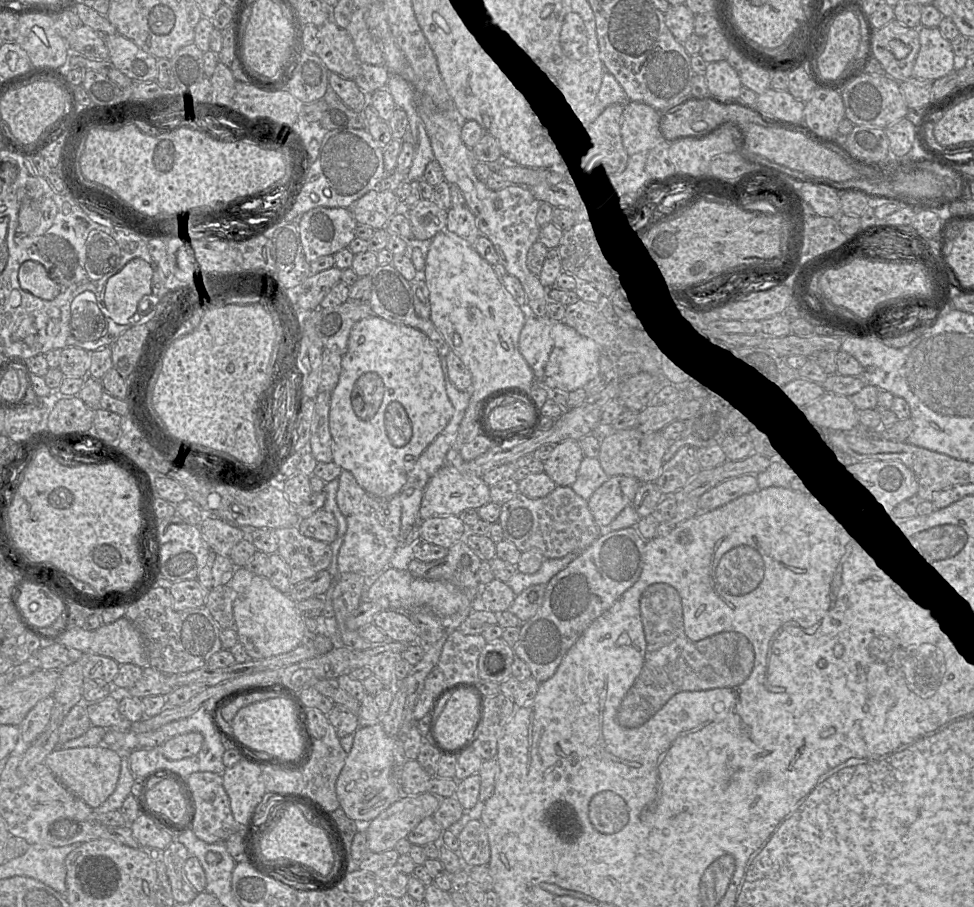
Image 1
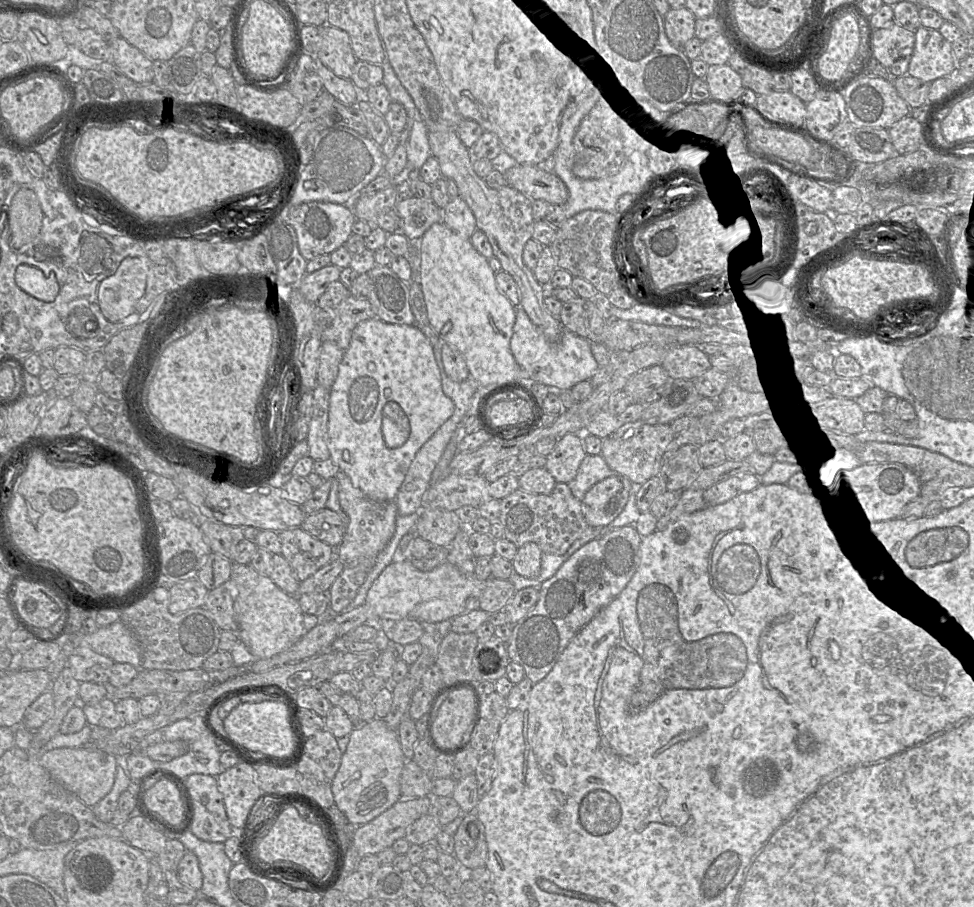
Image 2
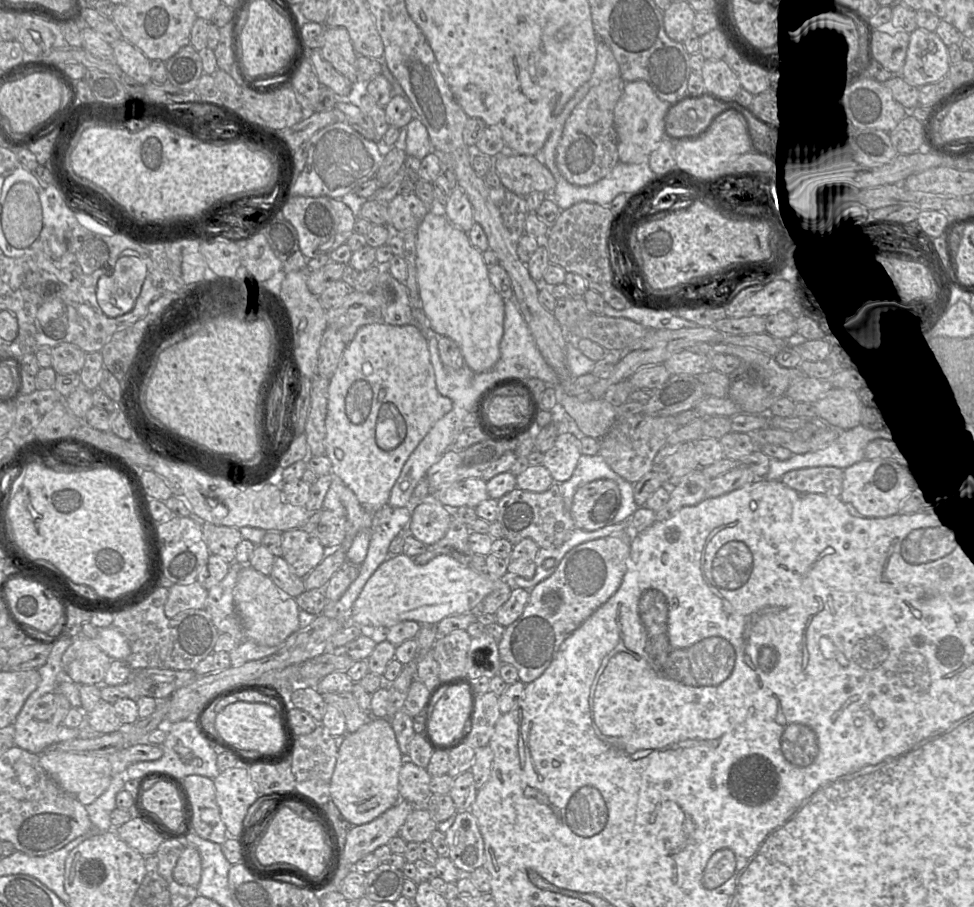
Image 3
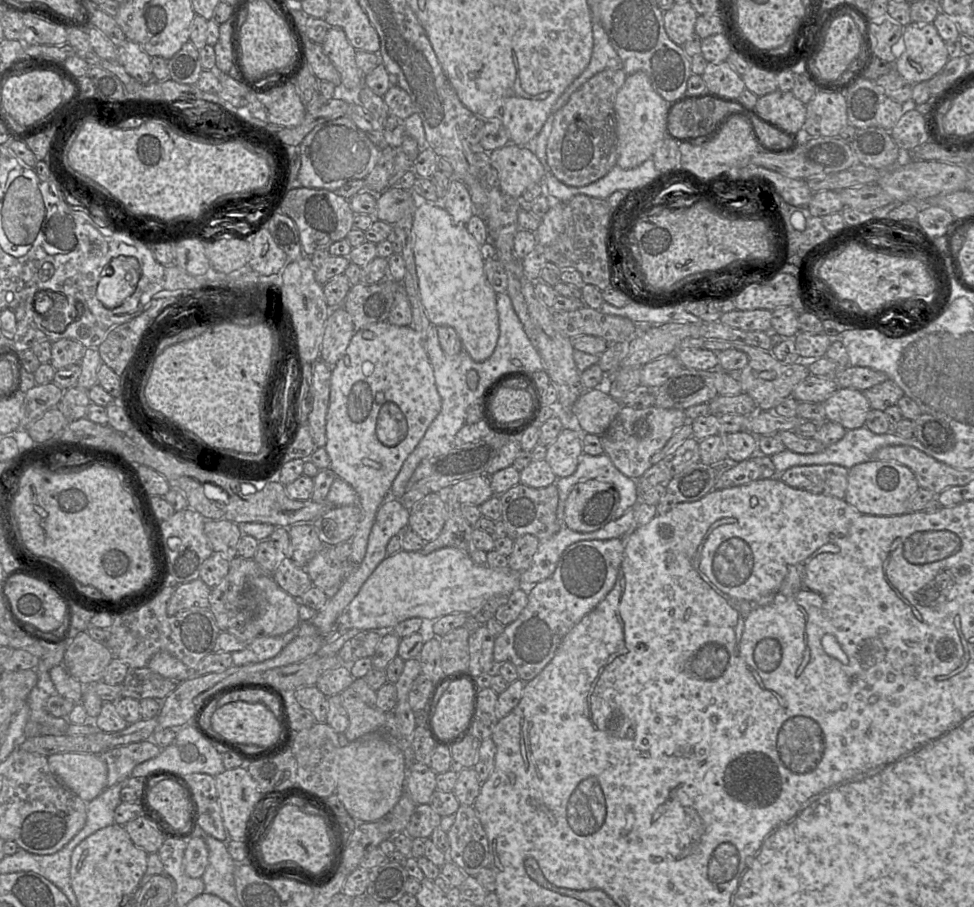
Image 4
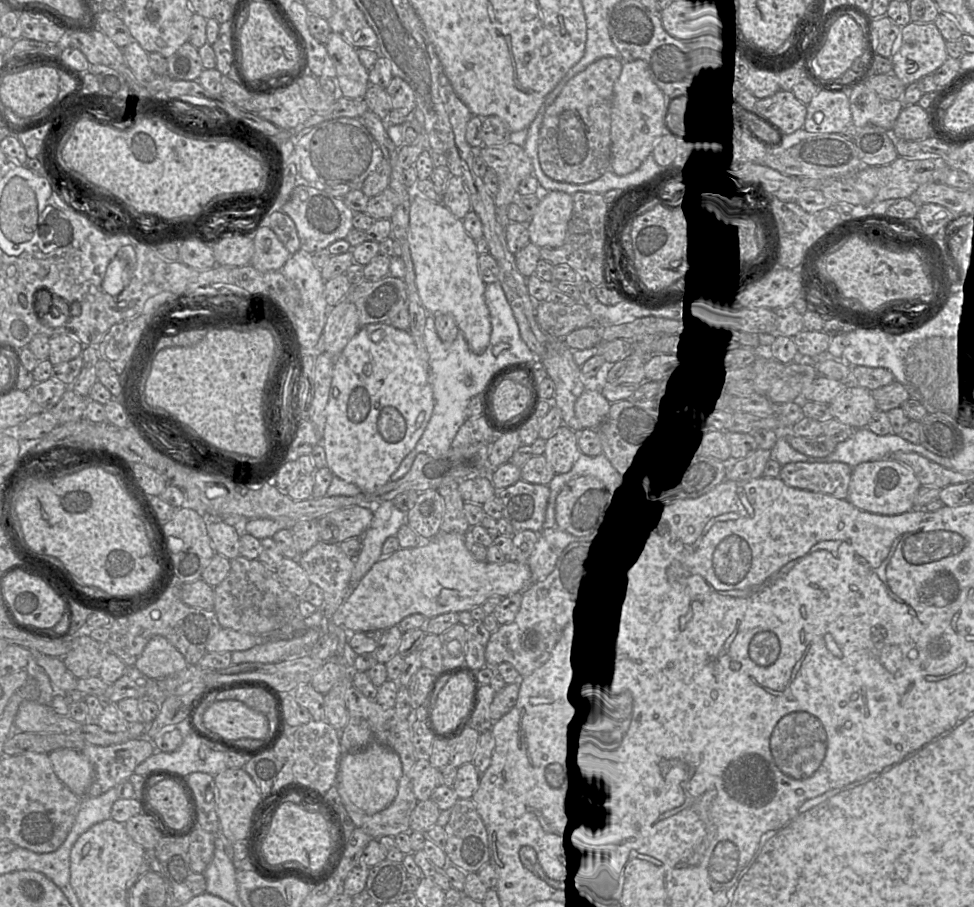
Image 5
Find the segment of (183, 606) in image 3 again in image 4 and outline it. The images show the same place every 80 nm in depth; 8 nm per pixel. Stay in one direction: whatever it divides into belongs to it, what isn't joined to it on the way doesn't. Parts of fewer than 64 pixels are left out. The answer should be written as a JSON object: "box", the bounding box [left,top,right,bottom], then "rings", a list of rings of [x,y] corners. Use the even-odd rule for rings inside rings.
{"box":[167,578,210,615],"rings":[[[200,578],[179,584],[167,602],[167,614],[175,615],[190,608],[209,608],[210,591]]]}

